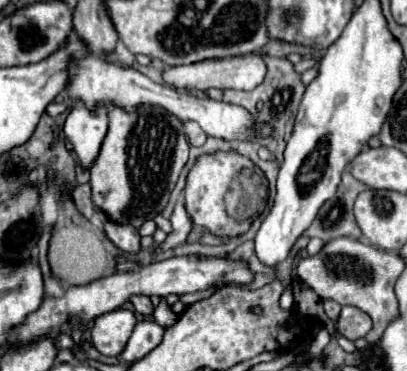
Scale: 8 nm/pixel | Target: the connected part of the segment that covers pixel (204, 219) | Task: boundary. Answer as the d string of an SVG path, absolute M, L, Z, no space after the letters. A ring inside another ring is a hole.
M212 153L212 155L202 155L196 165L192 167L192 171L188 173L188 181L186 181L186 189L184 189L184 207L186 207L186 213L190 215L192 223L194 225L202 225L204 229L208 229L210 233L218 235L218 237L226 237L226 239L232 239L232 237L238 237L238 235L244 235L250 227L250 221L244 221L242 225L240 223L234 223L228 215L226 215L226 207L224 207L224 193L228 191L228 185L232 181L232 177L244 169L244 167L252 167L252 161L244 159L242 155L236 155L236 153Z

